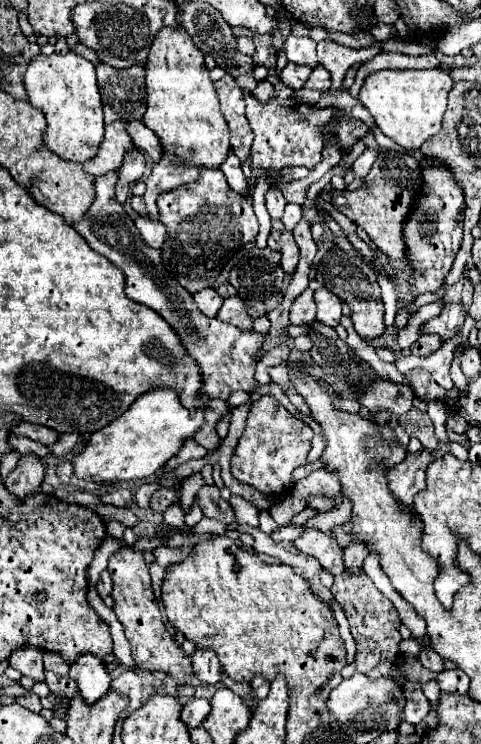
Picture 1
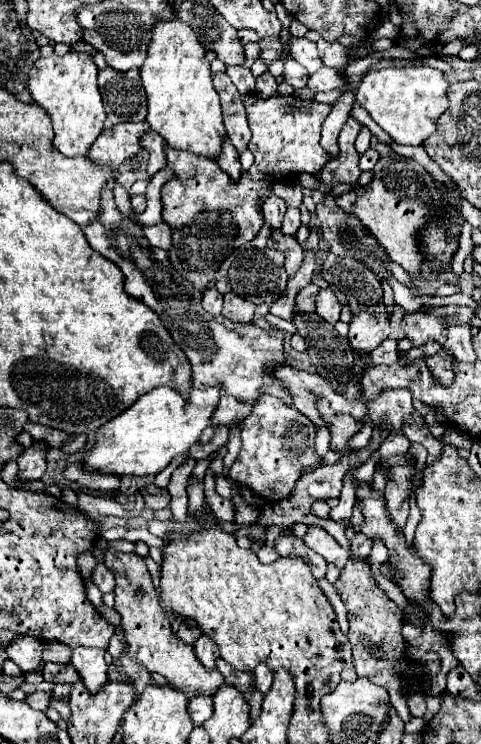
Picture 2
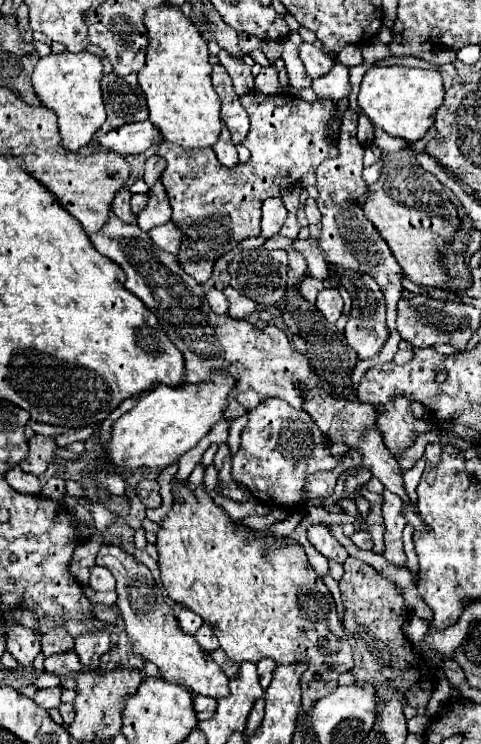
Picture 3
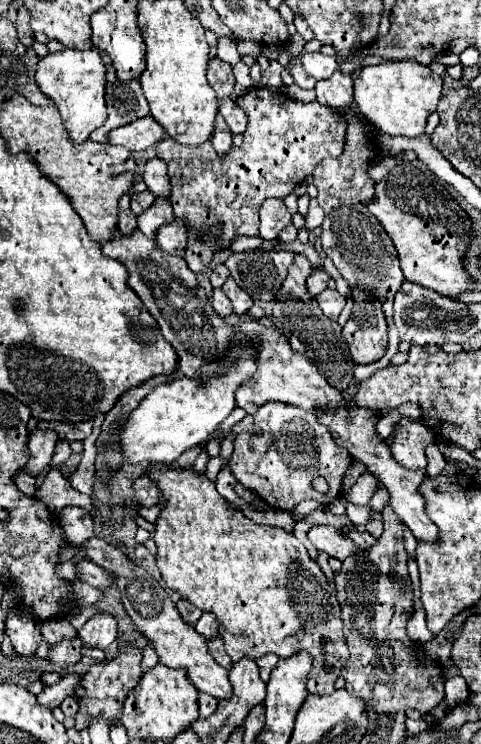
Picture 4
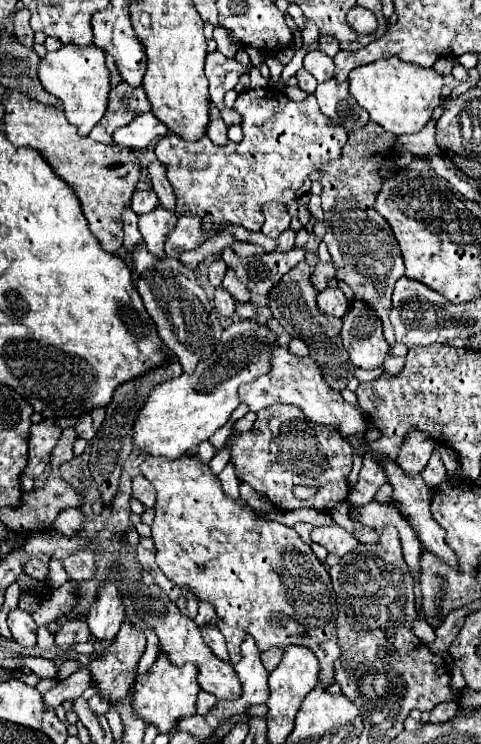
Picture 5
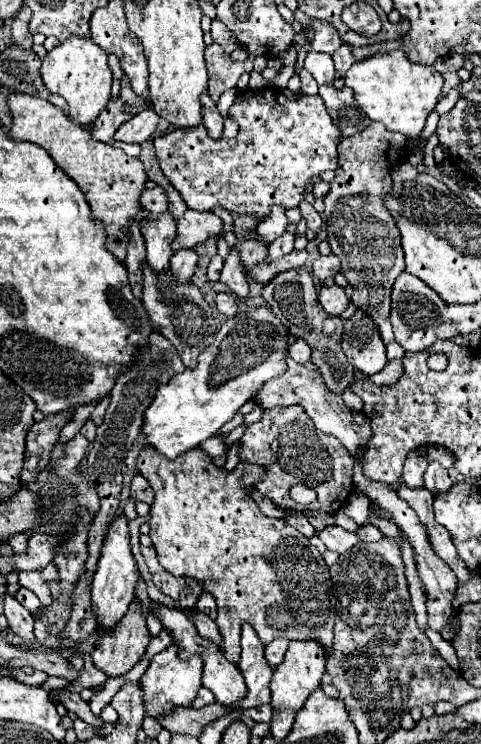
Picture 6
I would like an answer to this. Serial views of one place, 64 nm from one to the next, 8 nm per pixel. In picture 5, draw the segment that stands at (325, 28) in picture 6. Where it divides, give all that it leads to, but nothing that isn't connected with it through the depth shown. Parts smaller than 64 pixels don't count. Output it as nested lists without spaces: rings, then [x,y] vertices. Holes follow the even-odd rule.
[[[324,36],[324,38],[319,38],[319,50],[334,58],[336,52],[340,50],[339,43],[336,40],[332,40],[330,36]]]

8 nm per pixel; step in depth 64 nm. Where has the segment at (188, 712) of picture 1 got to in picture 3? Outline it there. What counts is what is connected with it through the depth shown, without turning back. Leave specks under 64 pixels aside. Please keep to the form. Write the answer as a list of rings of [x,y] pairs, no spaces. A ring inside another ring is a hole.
[[[196,696],[194,698],[194,712],[198,720],[208,720],[216,712],[216,700],[208,696]]]

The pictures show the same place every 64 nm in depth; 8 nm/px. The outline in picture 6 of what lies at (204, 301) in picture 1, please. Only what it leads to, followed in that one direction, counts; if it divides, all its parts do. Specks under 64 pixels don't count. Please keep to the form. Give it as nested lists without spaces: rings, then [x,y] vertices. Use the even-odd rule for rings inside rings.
[[[220,292],[220,294],[216,296],[216,308],[218,308],[224,316],[236,316],[236,312],[238,312],[238,306],[236,306],[234,298],[232,298],[230,294],[226,294],[226,292]]]

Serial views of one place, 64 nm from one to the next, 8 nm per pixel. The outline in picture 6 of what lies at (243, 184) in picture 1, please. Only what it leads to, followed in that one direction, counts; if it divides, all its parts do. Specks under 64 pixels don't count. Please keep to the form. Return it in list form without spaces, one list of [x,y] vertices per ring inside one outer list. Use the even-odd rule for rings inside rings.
[[[206,92],[202,94],[202,114],[204,114],[204,126],[208,130],[208,136],[222,138],[224,118],[222,118],[222,114],[216,108],[216,104],[212,102],[212,98]]]

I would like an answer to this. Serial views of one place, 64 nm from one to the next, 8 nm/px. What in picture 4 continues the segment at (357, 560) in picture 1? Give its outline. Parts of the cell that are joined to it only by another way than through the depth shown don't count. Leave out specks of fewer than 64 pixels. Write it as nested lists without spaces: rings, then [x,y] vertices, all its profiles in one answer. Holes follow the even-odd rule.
[[[350,530],[348,532],[348,536],[362,548],[362,550],[368,550],[368,548],[372,548],[372,544],[376,544],[376,538],[372,536],[372,534],[368,534],[368,532],[360,532],[360,530]]]

